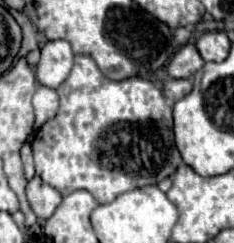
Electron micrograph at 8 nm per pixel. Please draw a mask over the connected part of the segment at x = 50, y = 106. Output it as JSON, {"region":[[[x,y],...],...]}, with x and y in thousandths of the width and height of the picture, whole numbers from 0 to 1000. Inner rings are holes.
{"region":[[[167,354],[141,395],[141,444],[150,444],[150,527],[175,527],[201,494],[218,494],[244,469],[252,403],[226,362]]]}

